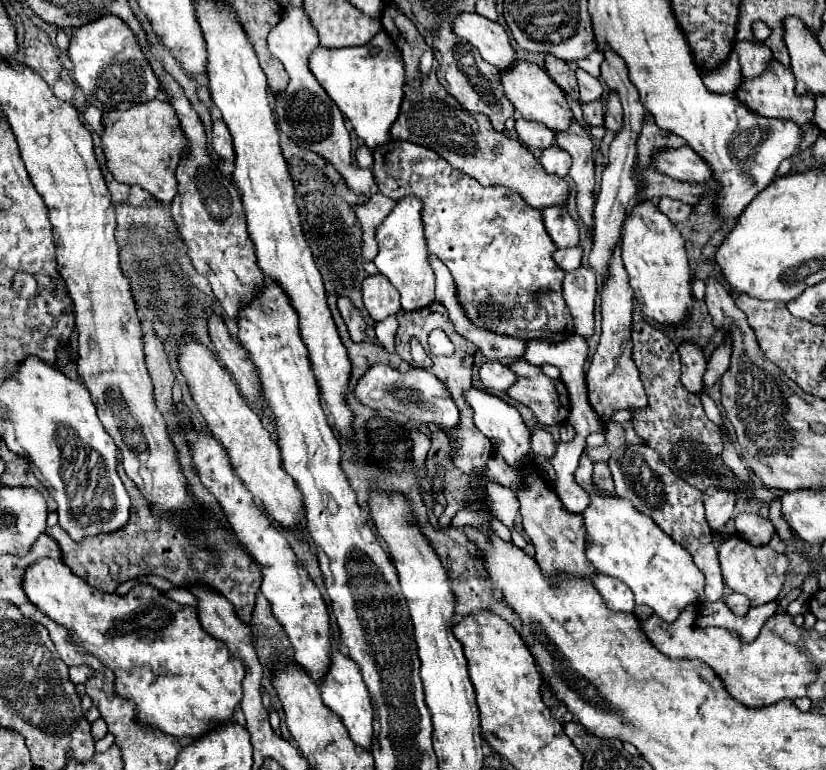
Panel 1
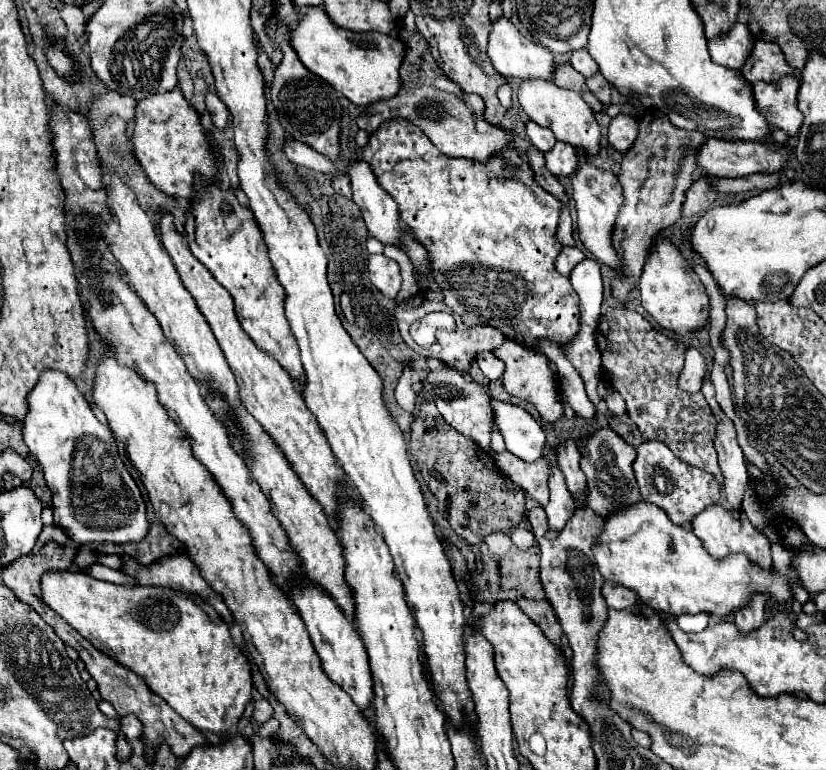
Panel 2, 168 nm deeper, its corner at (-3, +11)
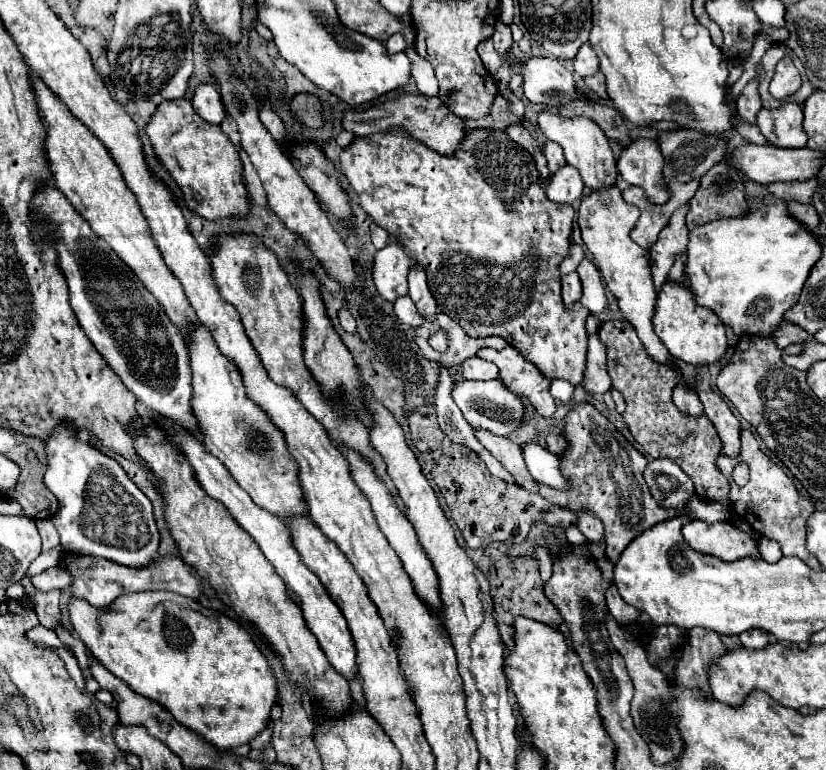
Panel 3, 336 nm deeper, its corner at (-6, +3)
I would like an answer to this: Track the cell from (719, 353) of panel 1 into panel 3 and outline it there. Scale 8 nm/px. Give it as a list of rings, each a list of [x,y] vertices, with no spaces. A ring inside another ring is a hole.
[[[700,392],[700,402],[704,404],[706,416],[714,422],[714,428],[722,440],[722,454],[728,458],[740,456],[740,422],[732,414],[730,406],[718,392]]]

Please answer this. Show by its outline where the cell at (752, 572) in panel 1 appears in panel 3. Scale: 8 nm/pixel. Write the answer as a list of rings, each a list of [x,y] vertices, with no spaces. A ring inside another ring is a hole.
[[[694,518],[682,526],[682,536],[694,550],[702,554],[714,554],[722,560],[760,556],[756,540],[750,534],[732,526],[730,522],[708,524]]]

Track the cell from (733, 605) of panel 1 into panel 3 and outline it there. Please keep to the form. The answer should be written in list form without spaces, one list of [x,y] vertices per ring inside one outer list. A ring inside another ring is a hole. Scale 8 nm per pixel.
[[[752,628],[740,634],[740,642],[744,648],[764,648],[770,642],[770,636],[766,630],[760,628]]]

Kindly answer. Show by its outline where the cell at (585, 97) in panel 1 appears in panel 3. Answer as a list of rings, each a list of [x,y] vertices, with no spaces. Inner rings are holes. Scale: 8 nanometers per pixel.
[[[584,44],[574,58],[574,72],[580,78],[588,78],[588,76],[594,76],[598,70],[600,70],[598,68],[598,58],[596,58],[594,50],[590,48],[590,44]]]

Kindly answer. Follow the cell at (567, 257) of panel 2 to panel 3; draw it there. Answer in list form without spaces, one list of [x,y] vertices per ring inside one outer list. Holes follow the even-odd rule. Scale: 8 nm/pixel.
[[[576,272],[562,276],[562,300],[572,306],[574,302],[580,300],[582,294],[582,286],[580,286],[580,278]]]

